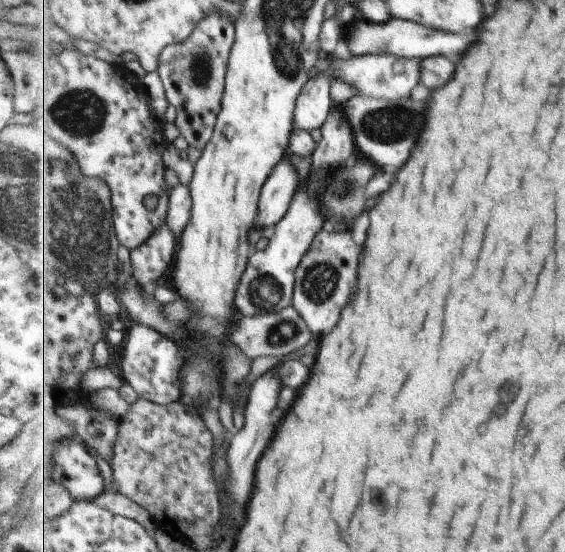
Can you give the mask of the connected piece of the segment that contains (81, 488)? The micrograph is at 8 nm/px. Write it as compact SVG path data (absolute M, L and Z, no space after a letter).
M68 438L53 450L49 479L64 484L75 500L94 500L106 492L98 460L81 438Z

